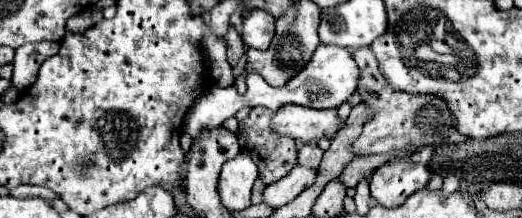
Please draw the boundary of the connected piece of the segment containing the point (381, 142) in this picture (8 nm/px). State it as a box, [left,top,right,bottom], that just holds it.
[352,47,456,153]

